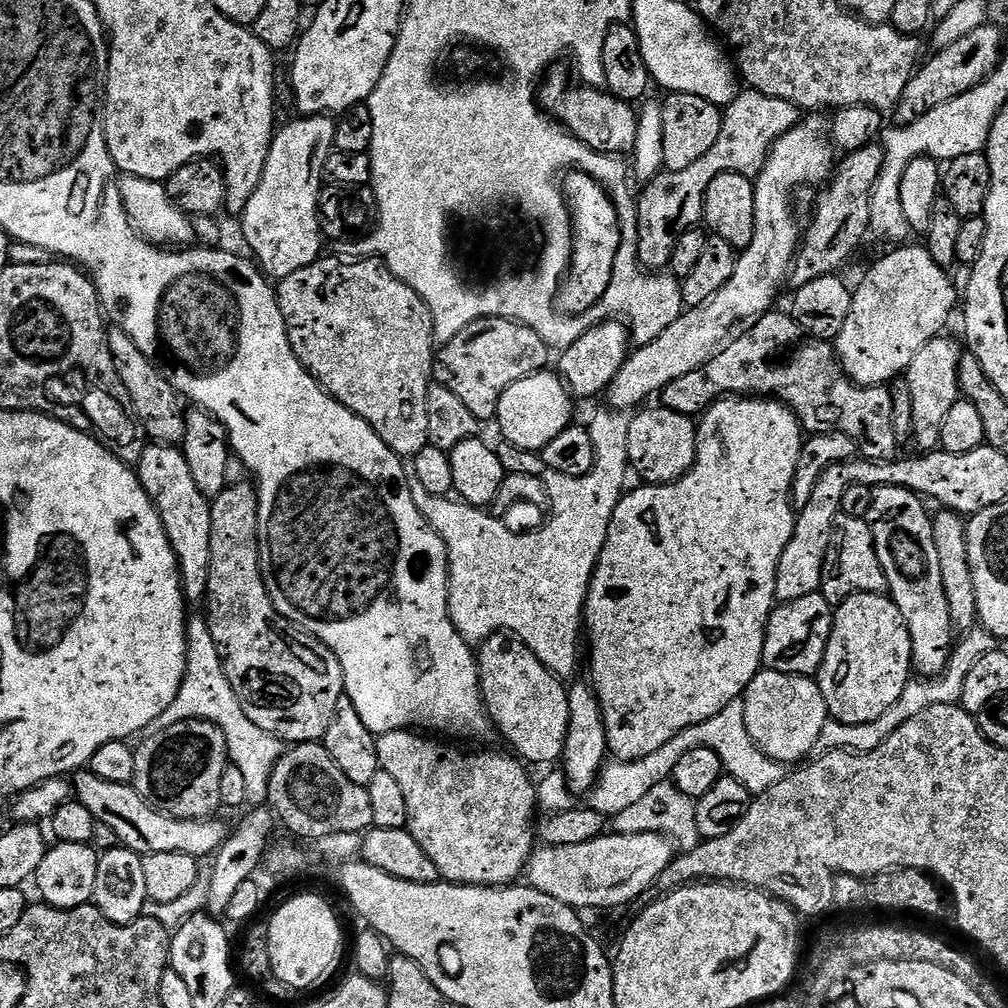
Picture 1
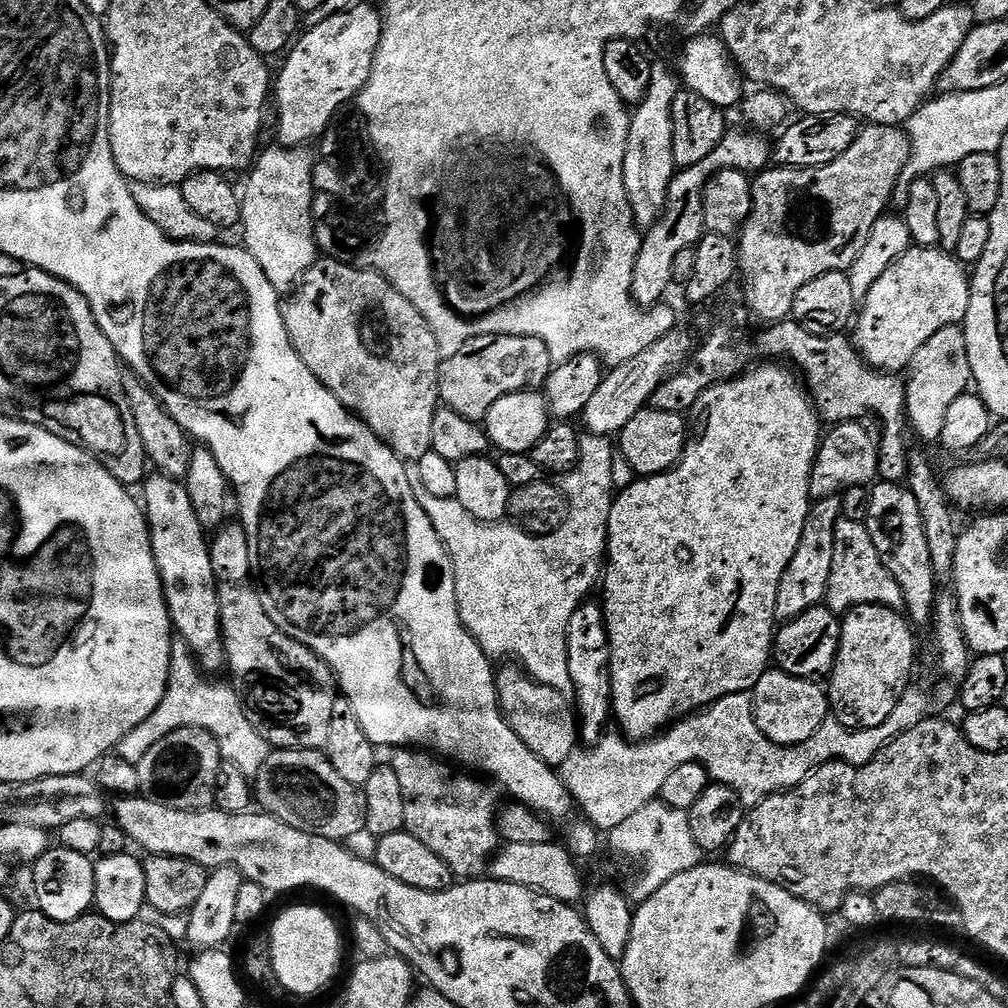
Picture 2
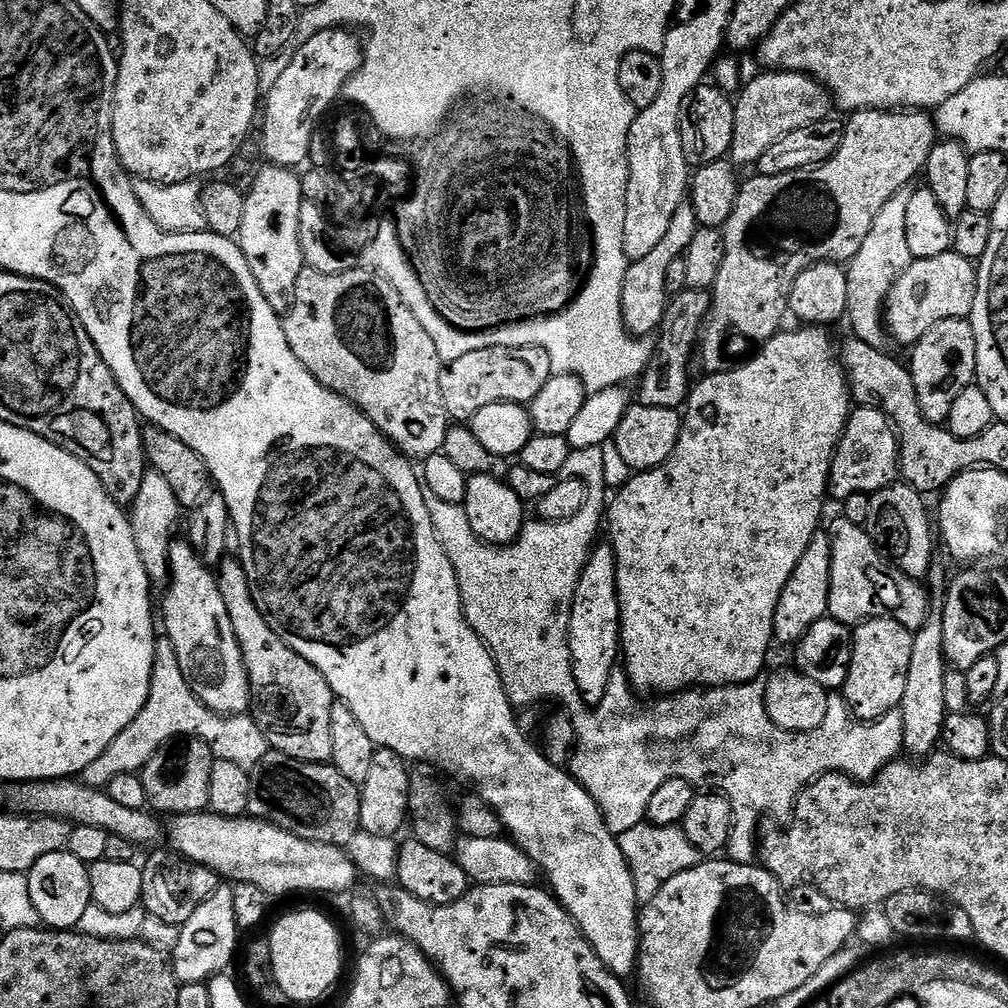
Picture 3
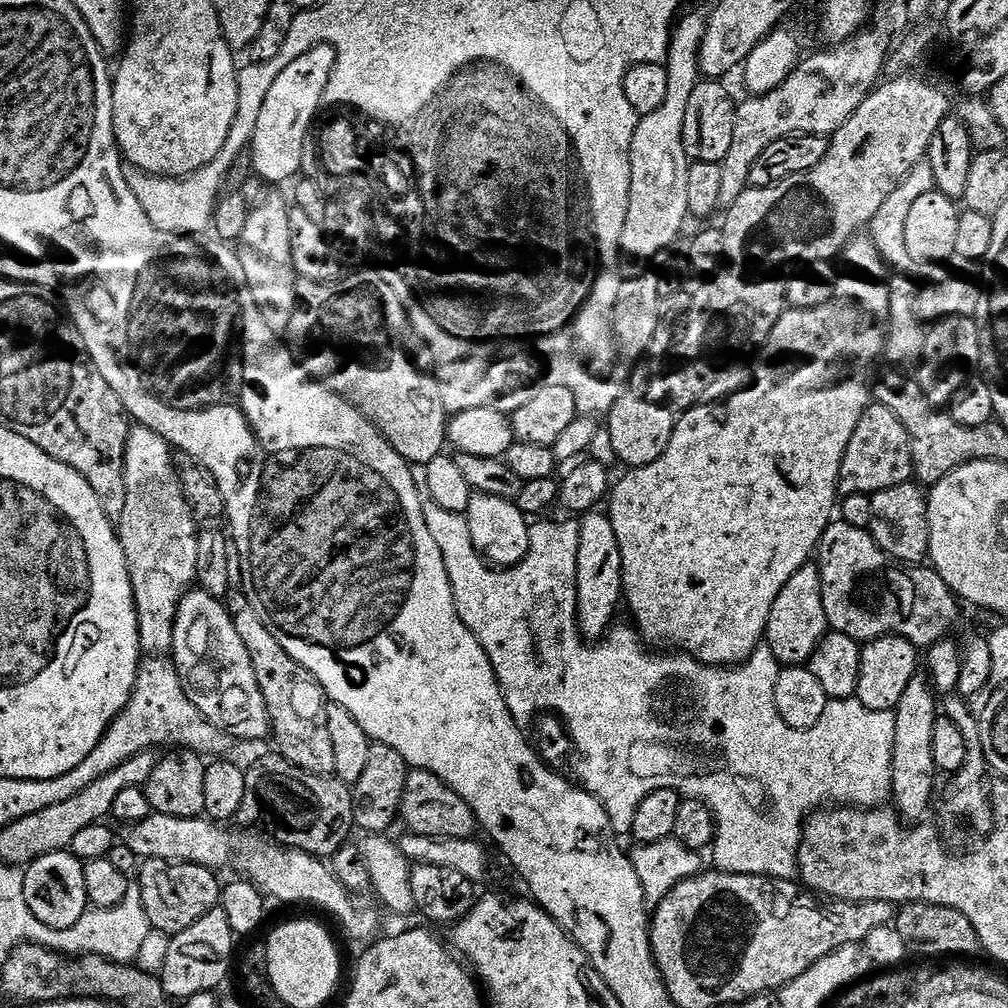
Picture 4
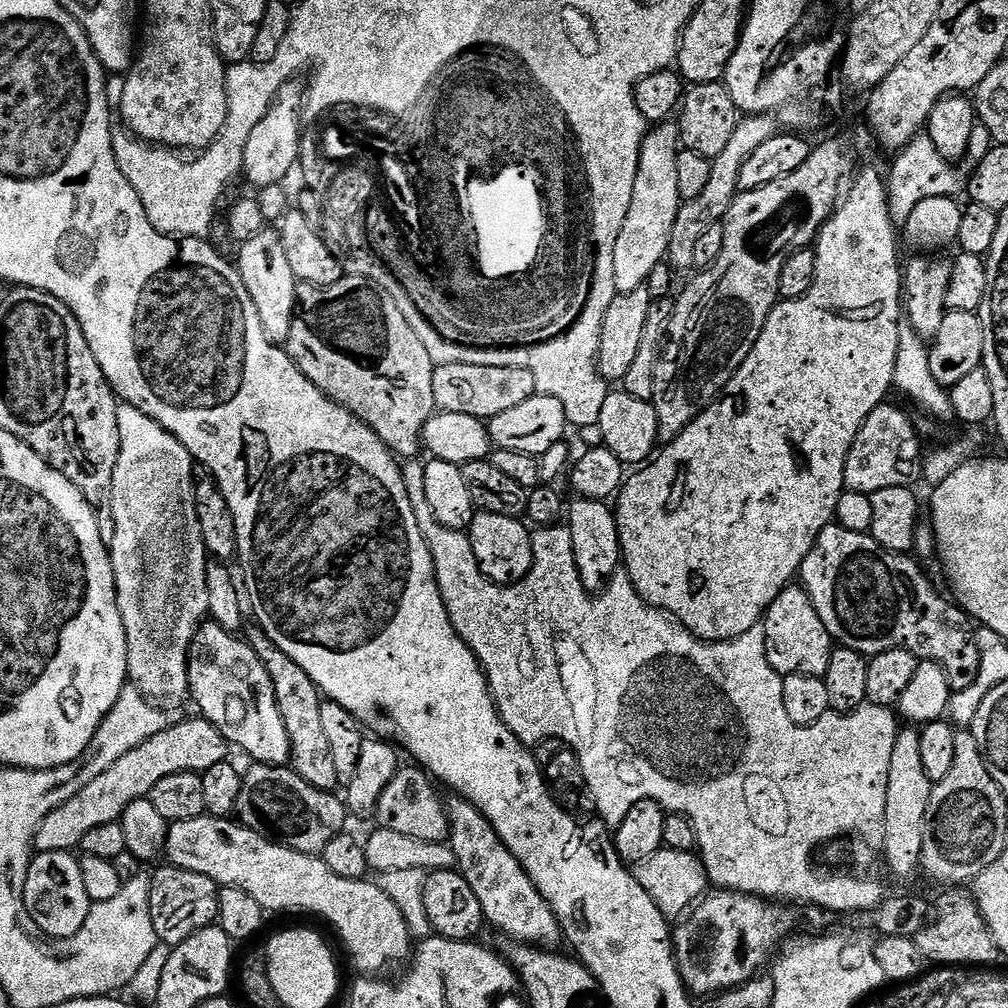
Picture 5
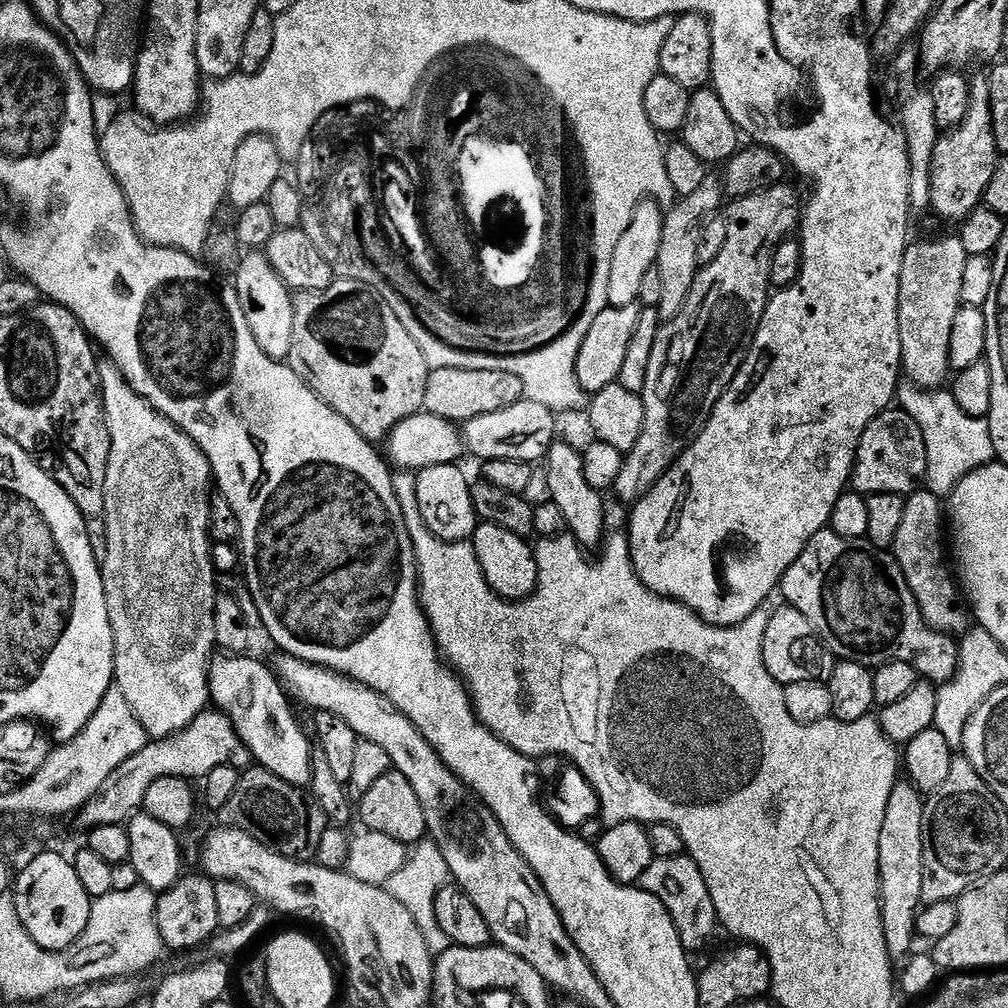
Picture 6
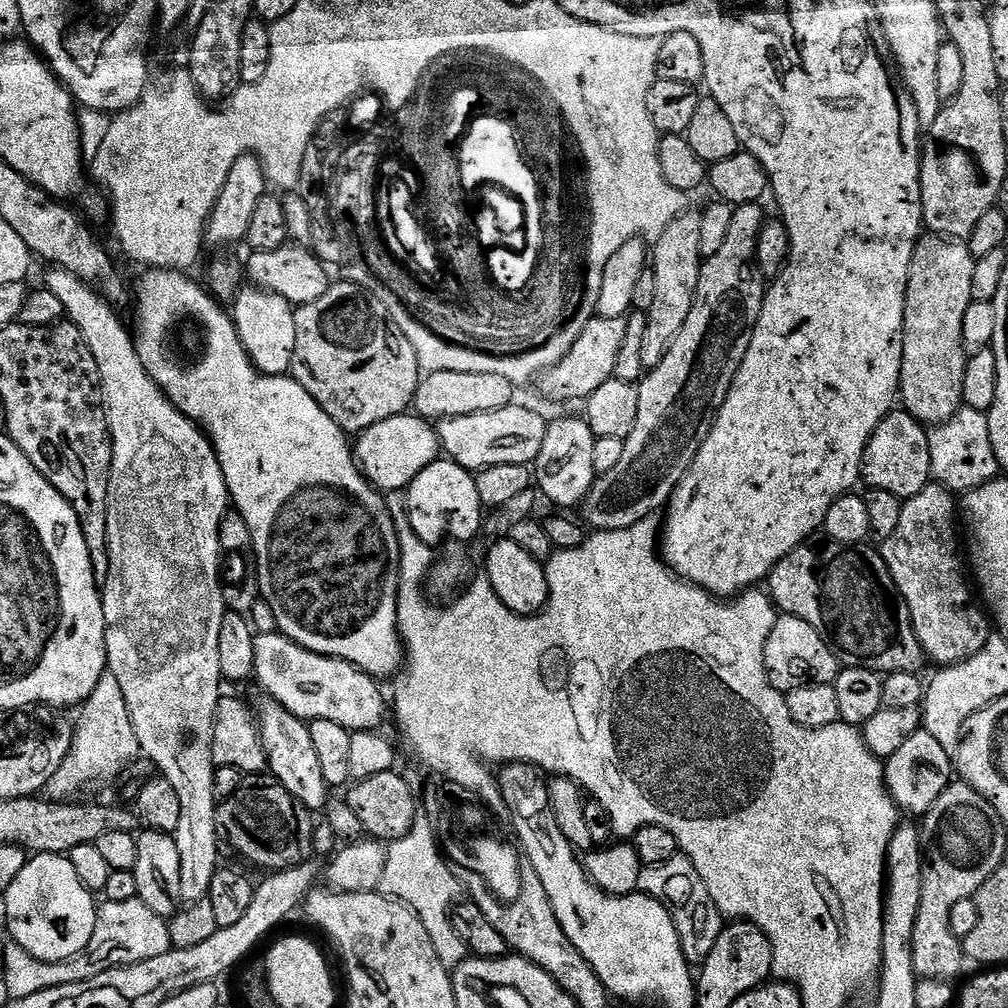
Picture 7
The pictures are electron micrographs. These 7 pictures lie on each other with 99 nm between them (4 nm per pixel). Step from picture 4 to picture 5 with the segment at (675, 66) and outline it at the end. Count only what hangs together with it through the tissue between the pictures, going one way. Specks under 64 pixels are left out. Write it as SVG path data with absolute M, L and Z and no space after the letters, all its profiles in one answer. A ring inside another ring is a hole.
M679 123L657 124L644 137L638 157L638 178L634 178L634 198L630 198L630 214L626 214L626 222L622 222L615 233L614 243L610 248L614 254L614 286L617 293L645 287L654 266L665 263L670 246L670 232L674 230L674 218L678 218L682 203L678 194L678 154L681 150Z

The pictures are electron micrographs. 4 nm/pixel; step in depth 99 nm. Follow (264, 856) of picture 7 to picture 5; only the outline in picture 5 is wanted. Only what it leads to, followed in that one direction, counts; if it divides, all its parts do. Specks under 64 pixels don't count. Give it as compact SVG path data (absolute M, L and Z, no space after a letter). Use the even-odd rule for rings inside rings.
M253 763L251 767L249 772L243 773L242 794L238 794L236 803L235 815L239 823L245 824L250 830L262 834L262 838L272 840L275 844L284 844L290 850L298 850L302 854L311 856L320 856L331 840L345 831L344 823L350 820L350 813L336 792L323 792L310 786L306 778L302 778L288 766Z

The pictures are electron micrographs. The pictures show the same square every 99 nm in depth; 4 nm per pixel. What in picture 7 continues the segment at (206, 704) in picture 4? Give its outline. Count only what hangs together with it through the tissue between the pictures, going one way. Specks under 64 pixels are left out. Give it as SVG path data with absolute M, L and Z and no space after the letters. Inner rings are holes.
M264 698L254 715L258 721L264 753L268 756L267 771L303 808L319 814L328 804L330 789L326 778L322 778L322 766L318 763L318 754L314 750L314 741L310 739L308 724L271 698Z

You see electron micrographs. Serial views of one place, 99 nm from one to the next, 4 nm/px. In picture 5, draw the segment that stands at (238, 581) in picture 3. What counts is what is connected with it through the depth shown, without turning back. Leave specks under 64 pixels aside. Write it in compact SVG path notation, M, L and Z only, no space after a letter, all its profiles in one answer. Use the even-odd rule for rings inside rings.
M258 626L249 627L246 632L248 645L258 654L262 666L266 666L266 674L270 674L270 682L274 686L274 698L278 698L278 710L282 710L282 722L286 722L286 734L290 738L292 754L291 767L299 776L306 778L310 786L323 792L336 792L341 787L338 773L334 767L334 758L330 751L330 741L322 727L322 693L315 682L277 646Z

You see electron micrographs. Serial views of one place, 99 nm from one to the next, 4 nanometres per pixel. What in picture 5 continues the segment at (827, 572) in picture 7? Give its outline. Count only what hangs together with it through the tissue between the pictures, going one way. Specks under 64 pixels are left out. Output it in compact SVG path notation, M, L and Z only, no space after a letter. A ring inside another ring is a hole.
M833 522L826 525L822 534L818 534L810 554L806 554L802 562L798 580L806 590L810 602L814 602L814 610L818 610L822 626L826 626L837 645L858 650L869 658L886 654L886 650L895 648L910 650L910 654L914 654L919 661L929 660L942 665L953 692L967 690L974 686L978 670L982 667L970 617L947 595L940 596L939 590L928 581L927 574L919 566L921 567L911 555L882 548L869 533L846 530Z

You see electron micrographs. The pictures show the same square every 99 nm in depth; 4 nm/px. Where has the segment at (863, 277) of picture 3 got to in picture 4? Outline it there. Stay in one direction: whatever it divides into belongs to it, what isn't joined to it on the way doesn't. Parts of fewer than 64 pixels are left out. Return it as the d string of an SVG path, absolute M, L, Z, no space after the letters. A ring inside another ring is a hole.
M923 167L911 168L898 182L898 186L888 195L886 202L874 214L870 225L870 235L874 246L878 250L880 259L889 269L892 268L898 275L890 280L888 293L888 323L884 337L884 356L889 360L891 367L896 370L915 369L922 358L922 350L926 346L926 328L918 319L918 284L910 277L904 276L914 268L910 253L906 251L906 217L910 214L910 206L922 198L926 190L926 172Z

